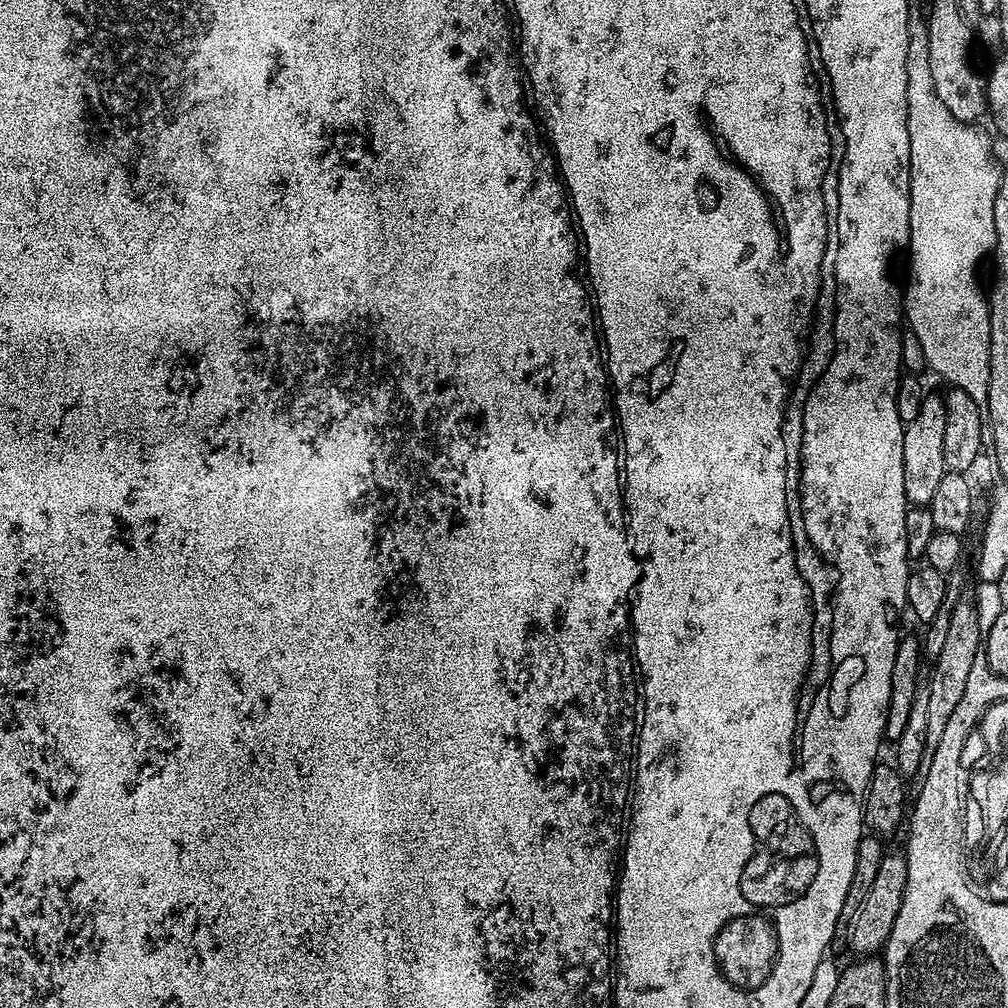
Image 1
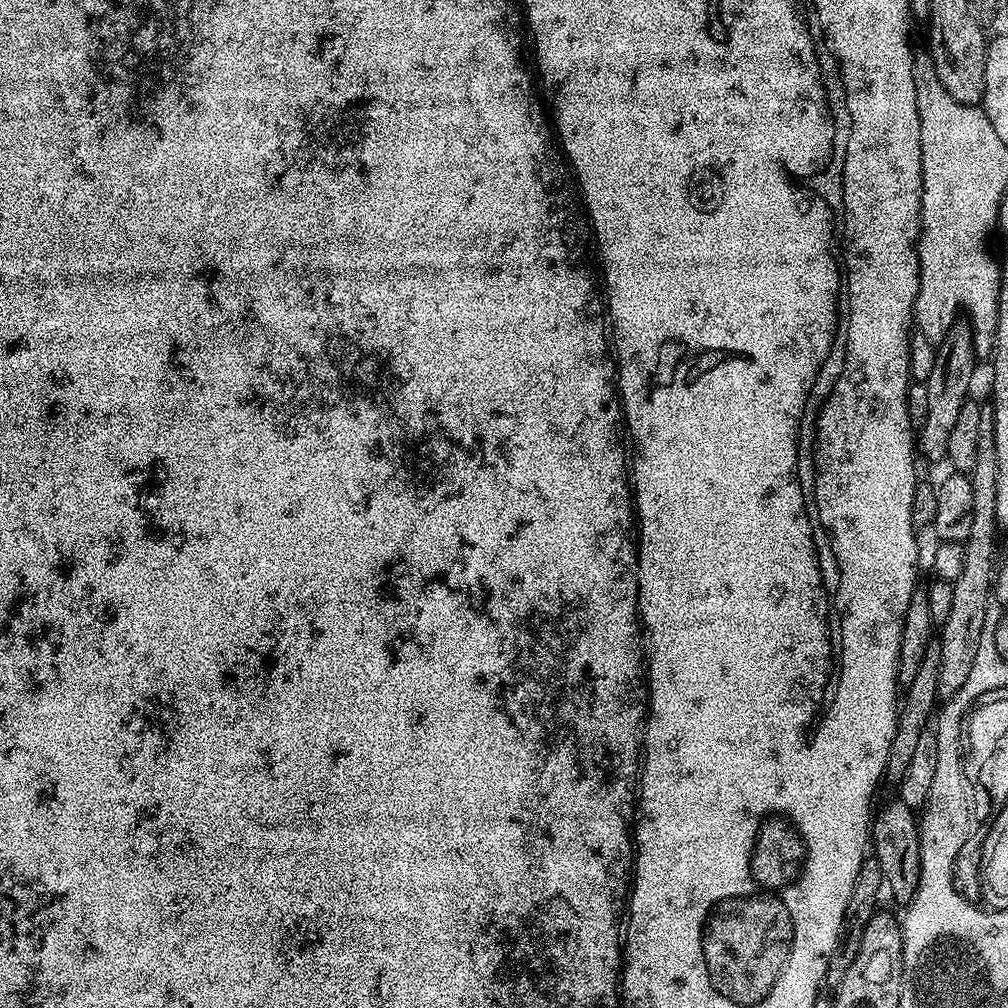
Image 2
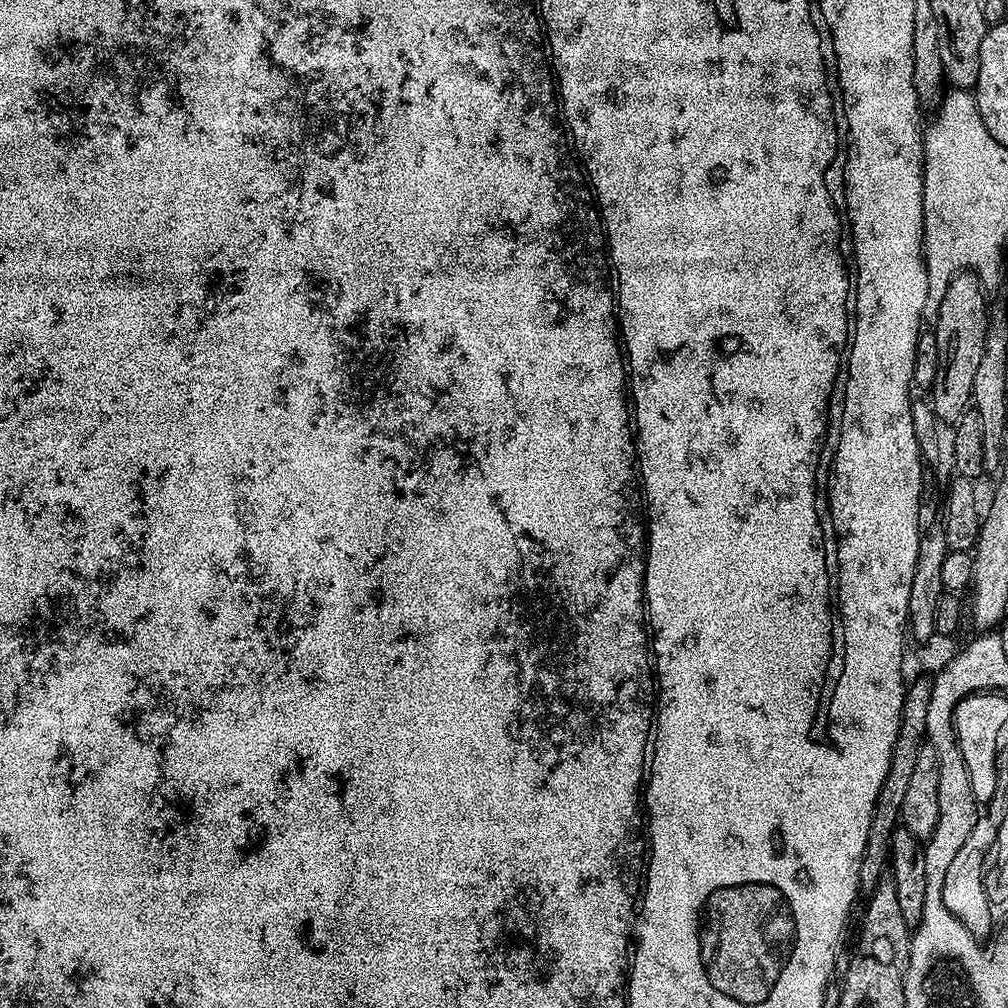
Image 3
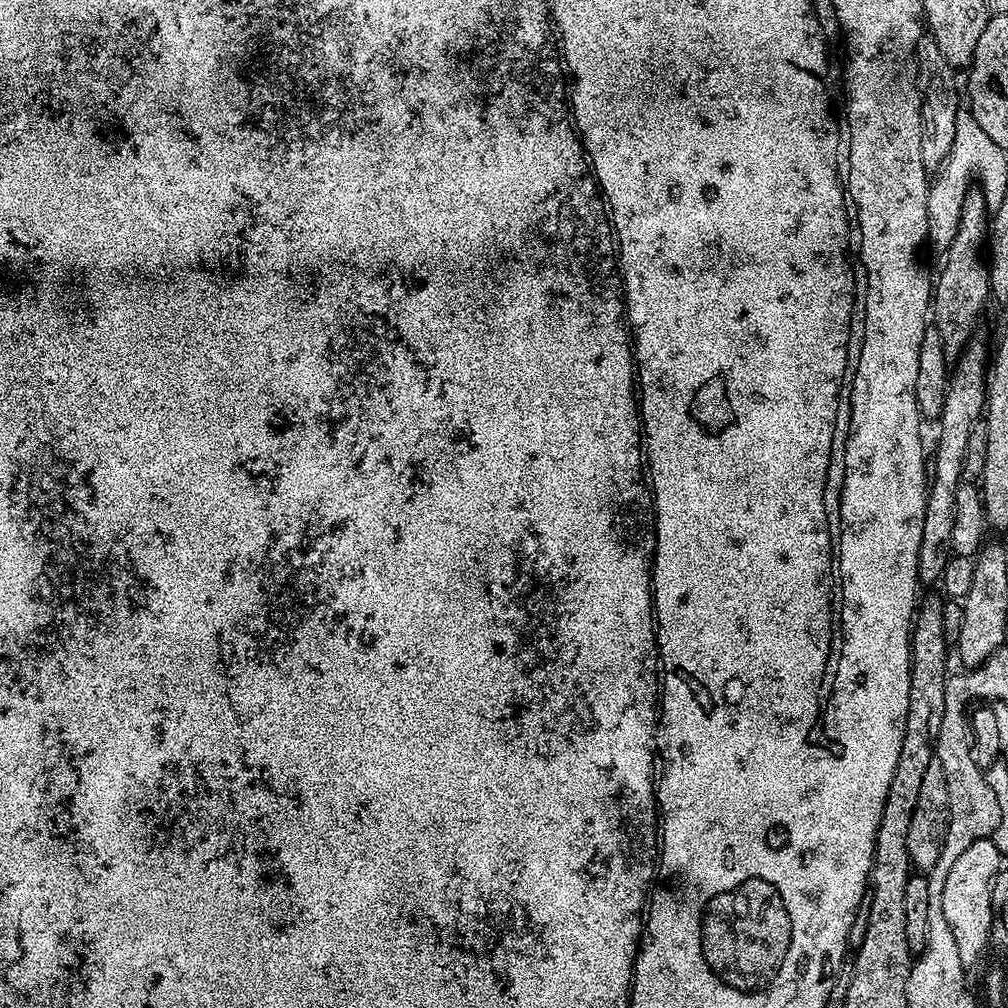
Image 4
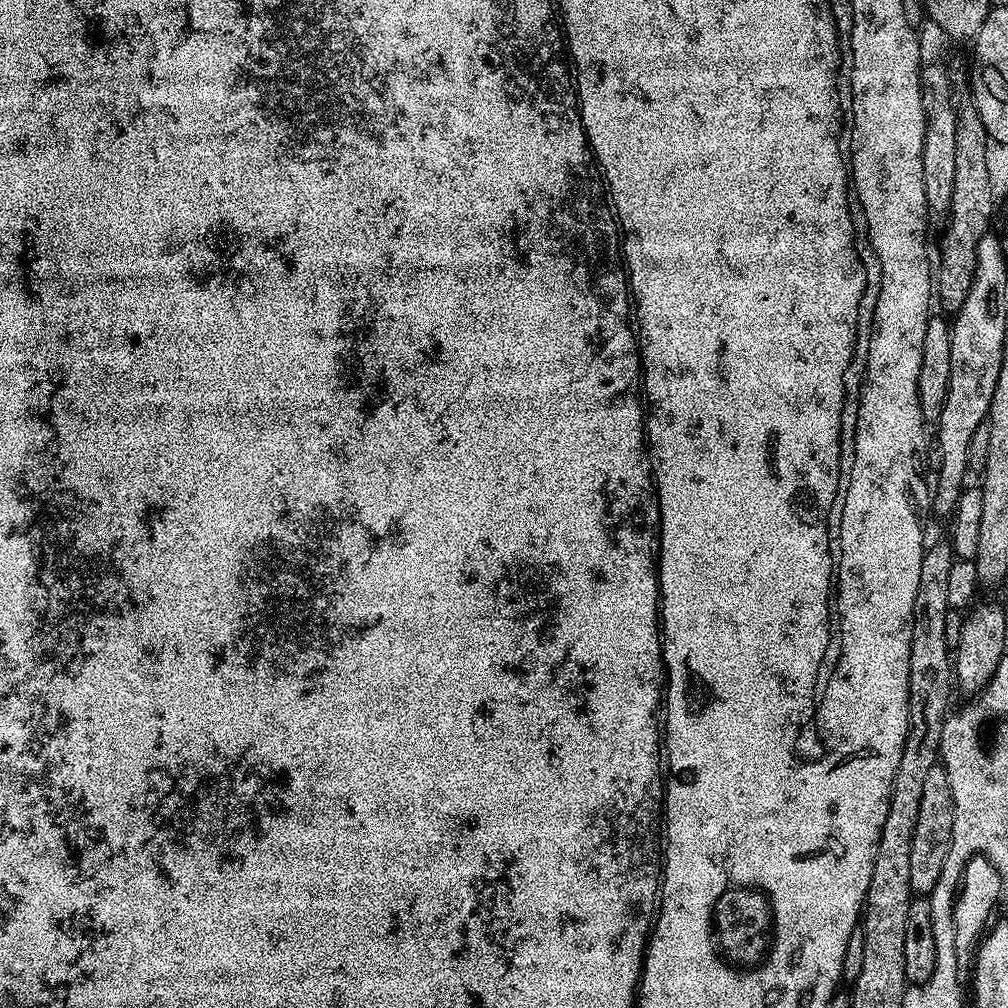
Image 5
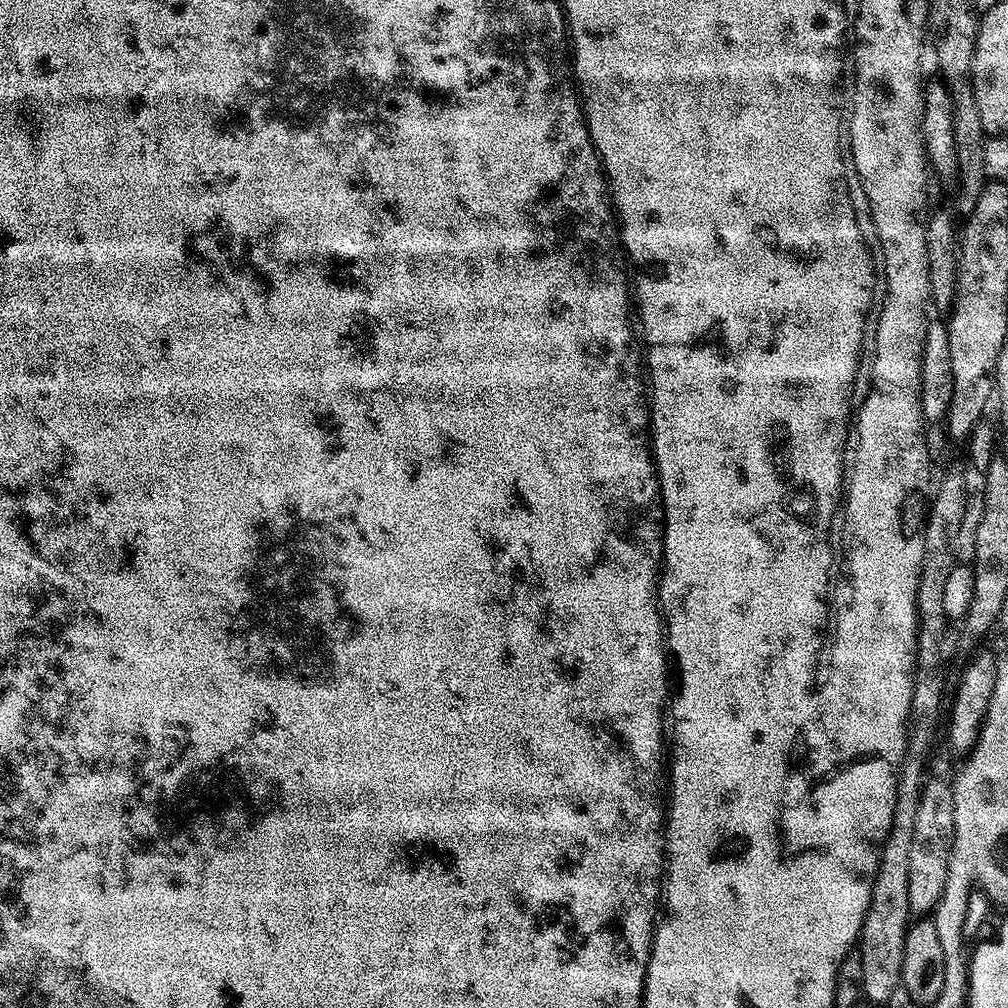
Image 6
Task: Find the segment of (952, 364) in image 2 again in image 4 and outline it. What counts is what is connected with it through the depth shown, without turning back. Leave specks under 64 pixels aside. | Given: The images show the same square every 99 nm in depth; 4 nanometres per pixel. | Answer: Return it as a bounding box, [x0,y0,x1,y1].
[930,187,990,362]

